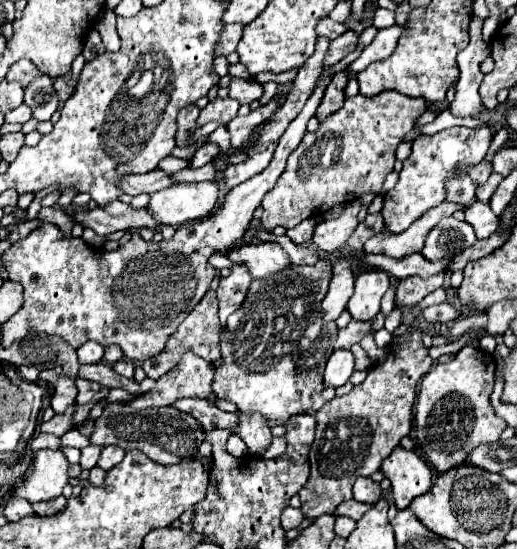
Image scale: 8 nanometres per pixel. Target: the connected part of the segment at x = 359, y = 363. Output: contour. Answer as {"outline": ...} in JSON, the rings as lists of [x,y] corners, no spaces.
{"outline":[[[354,344],[350,350],[352,350],[354,358],[356,358],[356,370],[368,370],[368,368],[372,366],[370,358],[366,356],[366,352],[362,350],[362,346],[360,346],[360,344]]]}

